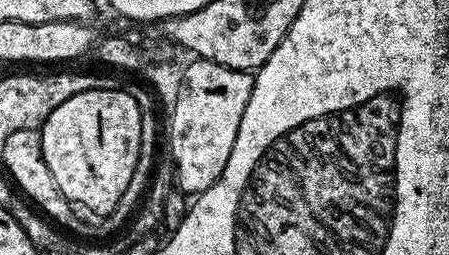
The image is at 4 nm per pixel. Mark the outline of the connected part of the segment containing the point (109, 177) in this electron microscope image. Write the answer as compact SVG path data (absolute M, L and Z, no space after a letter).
M117 86L113 90L88 88L69 98L69 102L61 102L61 106L49 114L41 129L41 146L45 166L49 166L49 174L53 174L53 182L57 182L66 200L80 209L88 208L91 214L109 213L121 201L137 169L137 158L141 150L141 110L130 91L122 92L122 87Z

